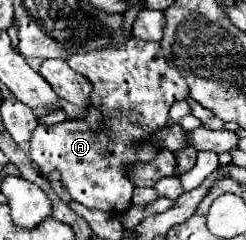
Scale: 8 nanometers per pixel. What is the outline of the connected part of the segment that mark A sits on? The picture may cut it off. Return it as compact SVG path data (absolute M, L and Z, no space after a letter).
M129 38L117 48L109 46L101 50L89 50L85 54L71 54L67 64L75 72L87 76L87 80L93 84L93 96L87 106L87 116L83 120L65 120L55 126L37 126L31 138L31 150L29 150L31 160L39 166L41 174L45 176L51 170L59 170L61 182L65 184L69 196L75 202L87 208L119 216L129 208L131 194L135 188L125 174L127 166L131 162L147 162L157 154L157 148L143 140L147 140L153 132L157 132L167 124L169 120L167 112L171 104L183 100L189 94L189 88L181 78L181 74L165 62L165 56L157 42L143 42Z

